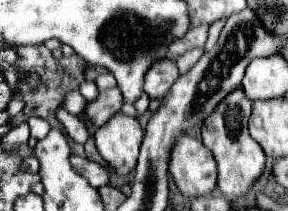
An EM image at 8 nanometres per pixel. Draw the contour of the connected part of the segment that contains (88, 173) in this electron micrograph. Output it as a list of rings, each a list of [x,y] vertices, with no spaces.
[[[71,155],[71,165],[77,173],[83,173],[83,177],[89,181],[89,185],[93,185],[95,189],[97,187],[103,187],[109,183],[109,173],[103,165],[95,163],[95,161],[89,161],[85,157],[79,157],[79,155]]]

